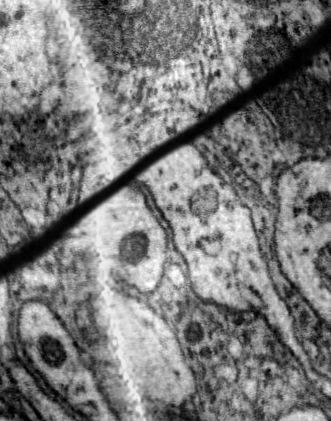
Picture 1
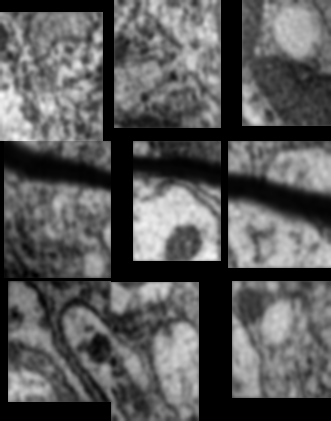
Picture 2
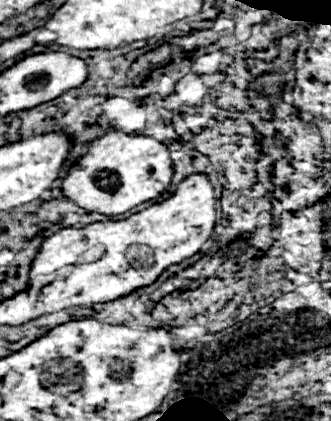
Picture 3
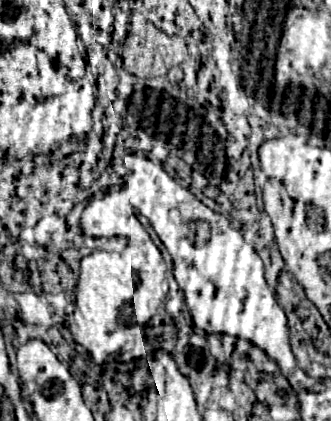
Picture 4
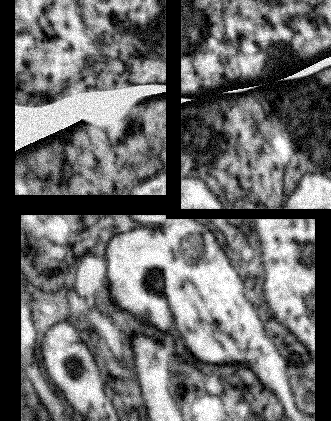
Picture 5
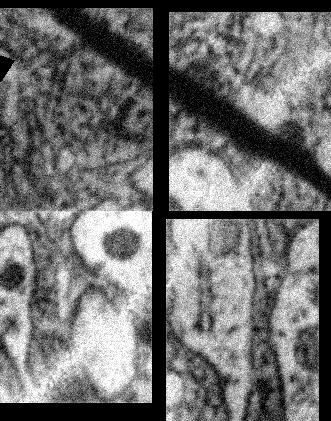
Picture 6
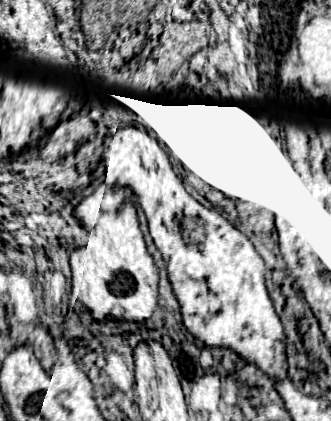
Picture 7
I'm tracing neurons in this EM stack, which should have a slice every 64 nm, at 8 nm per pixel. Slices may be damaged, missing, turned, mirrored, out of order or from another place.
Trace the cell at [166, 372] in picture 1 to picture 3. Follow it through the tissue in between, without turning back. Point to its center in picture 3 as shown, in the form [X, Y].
[0, 179]

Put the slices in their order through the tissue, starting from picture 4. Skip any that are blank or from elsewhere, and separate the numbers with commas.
4, 7, 2, 6, 5, 3, 1

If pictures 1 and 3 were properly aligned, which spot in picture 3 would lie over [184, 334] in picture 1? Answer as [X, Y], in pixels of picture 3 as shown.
[21, 214]

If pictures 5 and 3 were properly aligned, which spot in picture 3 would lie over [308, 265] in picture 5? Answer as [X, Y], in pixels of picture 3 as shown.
[109, 366]

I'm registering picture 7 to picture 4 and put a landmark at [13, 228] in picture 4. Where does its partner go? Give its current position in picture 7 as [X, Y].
[1, 221]

